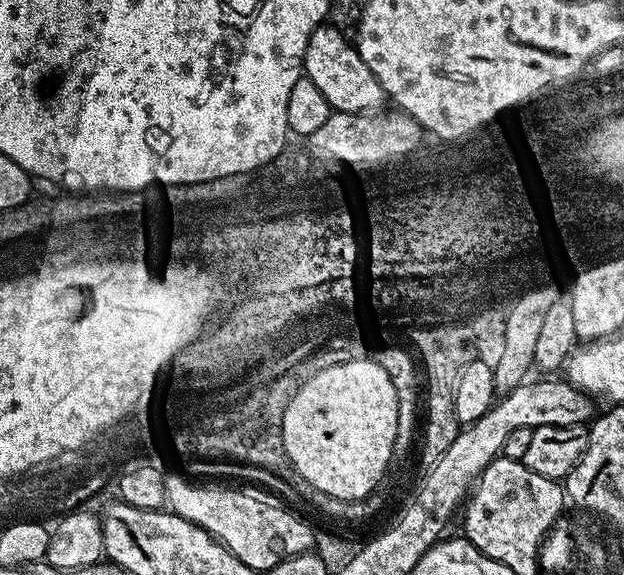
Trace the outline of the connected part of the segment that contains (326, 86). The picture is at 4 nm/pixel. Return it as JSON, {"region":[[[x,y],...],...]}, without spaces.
{"region":[[[332,23],[319,25],[310,35],[310,43],[306,43],[304,52],[302,73],[310,79],[310,83],[314,83],[314,87],[318,87],[318,91],[322,91],[322,96],[325,97],[328,106],[337,113],[374,113],[385,108],[386,98],[382,83],[374,79],[374,71],[366,67],[362,55],[358,55],[355,44],[349,38],[347,41],[343,31],[335,29]]]}

